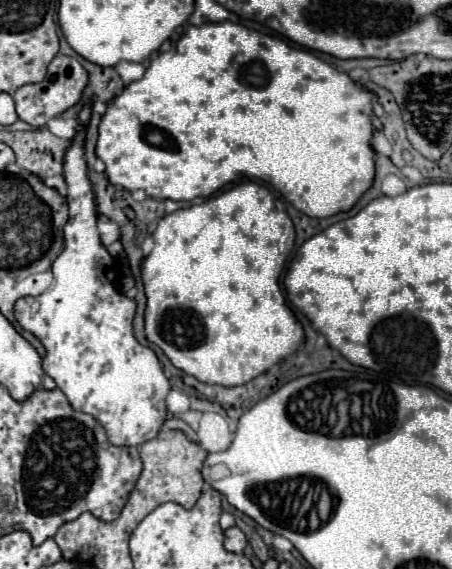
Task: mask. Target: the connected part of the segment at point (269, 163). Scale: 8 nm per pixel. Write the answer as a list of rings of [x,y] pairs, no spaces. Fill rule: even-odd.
[[[222,21],[222,23],[202,23],[200,27],[196,27],[196,25],[186,25],[184,31],[182,31],[182,35],[172,43],[172,47],[170,47],[168,51],[162,51],[156,59],[150,61],[150,65],[148,65],[144,77],[138,79],[138,81],[132,81],[130,85],[126,85],[126,87],[122,89],[122,93],[116,95],[116,97],[108,103],[106,113],[102,115],[102,121],[100,121],[100,127],[98,127],[98,133],[100,133],[100,135],[98,135],[98,143],[96,143],[96,157],[100,157],[100,159],[104,161],[104,165],[106,165],[106,175],[108,175],[108,181],[110,181],[112,185],[120,185],[120,187],[124,187],[124,189],[128,189],[128,191],[142,189],[148,197],[154,197],[154,199],[192,201],[192,199],[196,199],[196,197],[210,197],[212,193],[216,193],[218,189],[222,189],[226,183],[238,181],[240,177],[248,177],[248,179],[262,179],[264,183],[270,183],[270,185],[272,185],[276,191],[280,191],[298,211],[302,211],[302,213],[306,213],[306,215],[310,215],[310,217],[330,217],[330,215],[336,215],[336,213],[340,213],[340,211],[348,211],[348,209],[360,199],[360,195],[370,189],[370,185],[372,185],[372,181],[374,181],[374,151],[372,151],[372,145],[370,145],[372,129],[374,129],[374,127],[372,127],[372,121],[370,121],[370,113],[372,113],[372,93],[362,91],[346,73],[336,71],[336,67],[322,61],[322,59],[318,59],[312,51],[290,47],[288,43],[284,43],[284,41],[280,41],[280,39],[276,39],[276,37],[258,33],[258,31],[254,31],[254,29],[246,29],[246,27],[236,25],[236,23],[230,23],[230,21]],[[180,95],[186,97],[186,103],[184,103],[184,105],[178,105],[178,103],[182,103],[182,101],[178,101]]]

